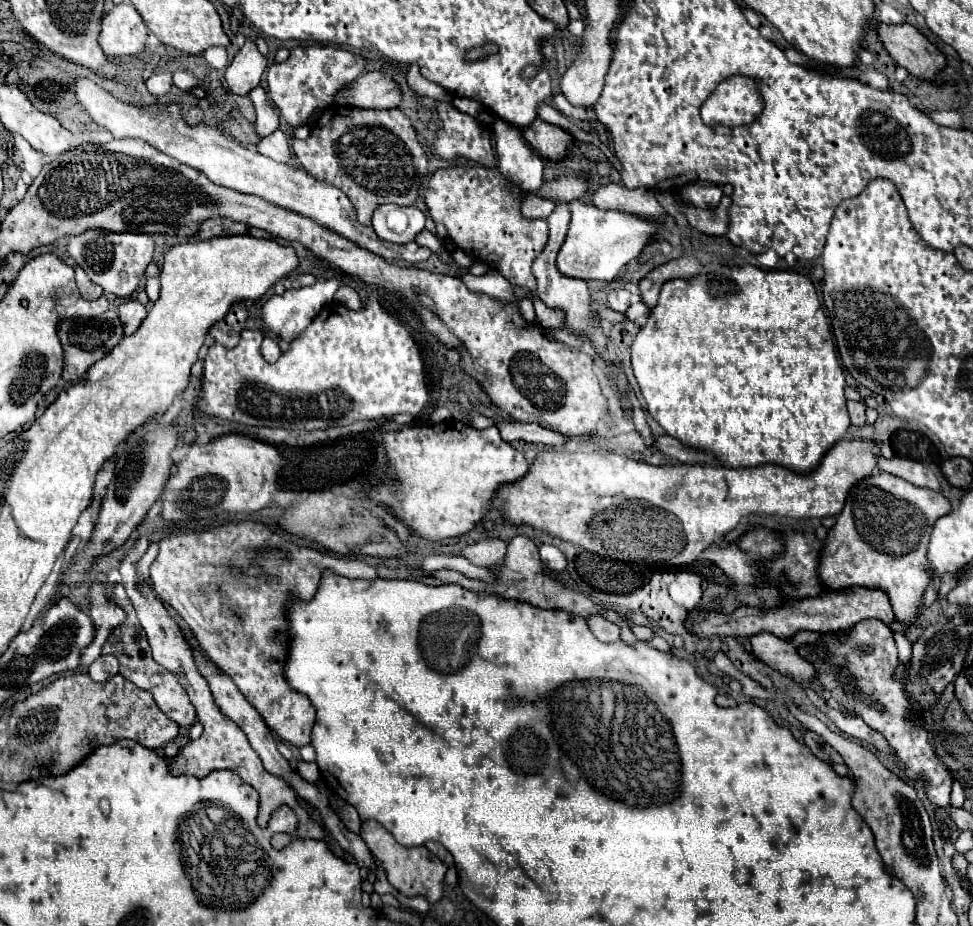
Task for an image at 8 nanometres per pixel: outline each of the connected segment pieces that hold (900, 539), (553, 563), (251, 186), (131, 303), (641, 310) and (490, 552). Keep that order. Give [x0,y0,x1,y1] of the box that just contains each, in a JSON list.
[[817,472,951,624],[539,544,567,572],[75,78,431,264],[117,300,147,336],[625,302,649,320],[459,538,507,568]]

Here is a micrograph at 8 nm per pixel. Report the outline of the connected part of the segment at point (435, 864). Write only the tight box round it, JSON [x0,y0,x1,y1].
[361,820,447,904]

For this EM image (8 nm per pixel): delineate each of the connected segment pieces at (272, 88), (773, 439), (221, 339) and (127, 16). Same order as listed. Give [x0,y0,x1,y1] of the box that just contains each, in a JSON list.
[[267,46,367,128],[631,262,849,472],[209,302,247,348],[99,2,147,58]]

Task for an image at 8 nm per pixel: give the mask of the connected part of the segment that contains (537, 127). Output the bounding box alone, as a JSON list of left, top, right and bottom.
[521,120,573,162]

